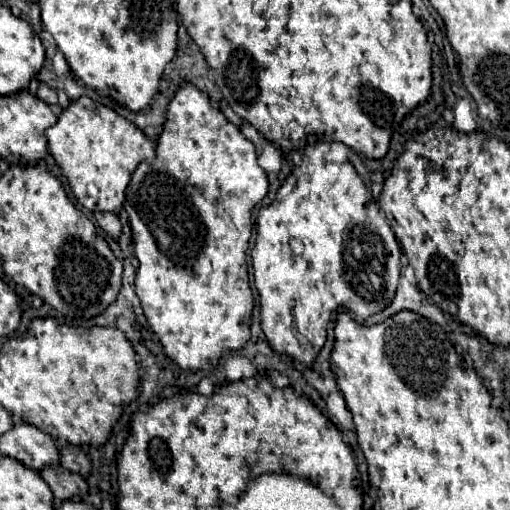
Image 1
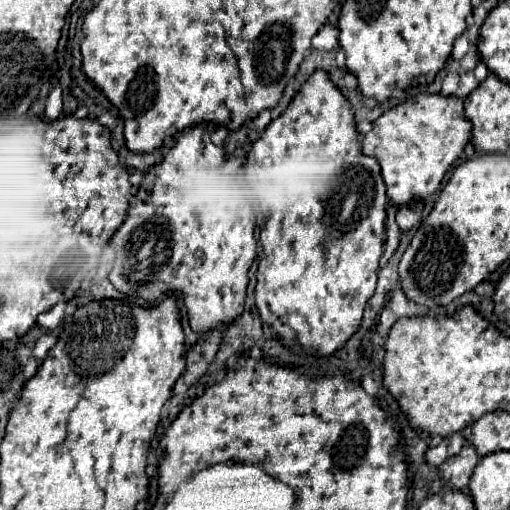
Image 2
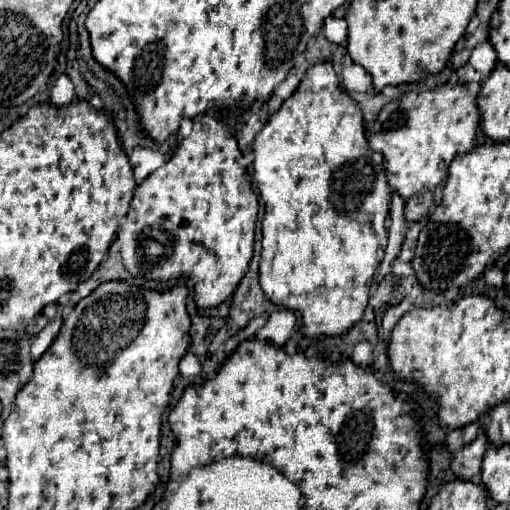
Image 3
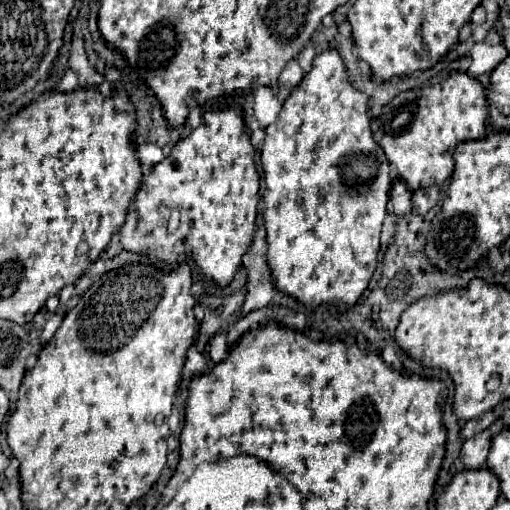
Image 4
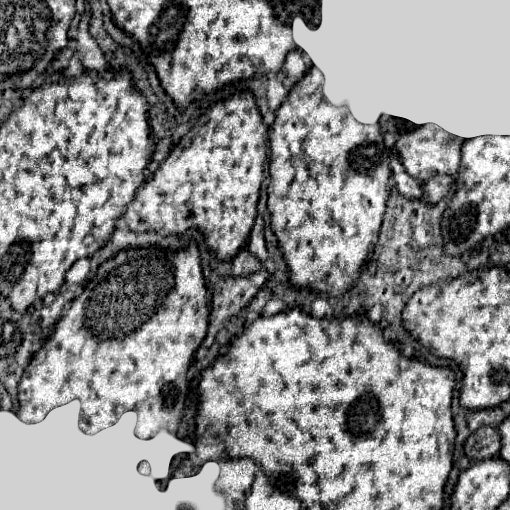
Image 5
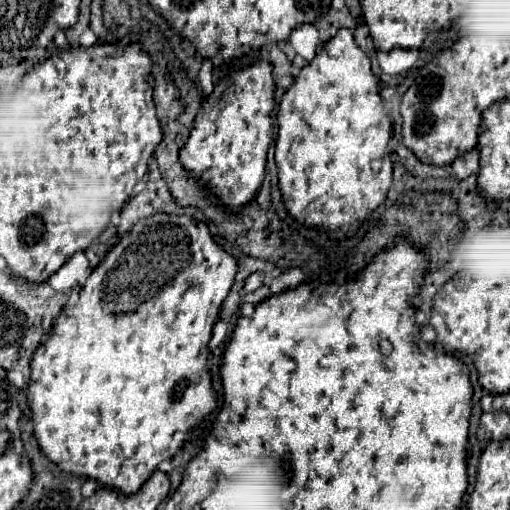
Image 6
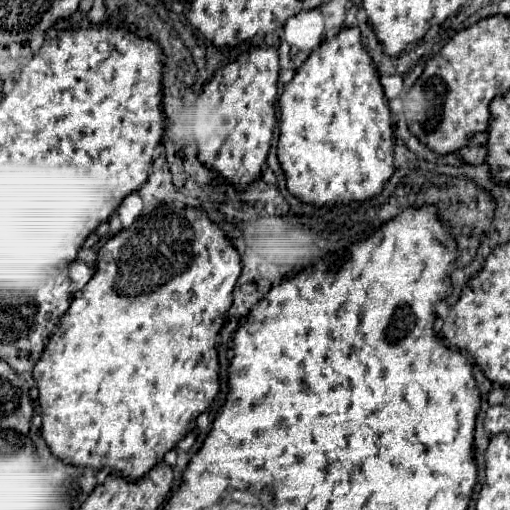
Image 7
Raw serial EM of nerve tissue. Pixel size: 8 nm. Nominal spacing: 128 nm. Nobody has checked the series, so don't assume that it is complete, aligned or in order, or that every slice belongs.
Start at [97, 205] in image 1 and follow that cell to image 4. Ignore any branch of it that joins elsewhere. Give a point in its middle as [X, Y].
[420, 128]

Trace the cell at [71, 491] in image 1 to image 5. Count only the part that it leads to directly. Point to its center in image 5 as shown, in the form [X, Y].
[485, 444]

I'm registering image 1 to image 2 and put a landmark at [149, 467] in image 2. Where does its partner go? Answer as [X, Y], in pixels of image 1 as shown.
[360, 467]

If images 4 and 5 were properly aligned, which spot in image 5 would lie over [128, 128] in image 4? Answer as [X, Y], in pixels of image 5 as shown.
[128, 128]

